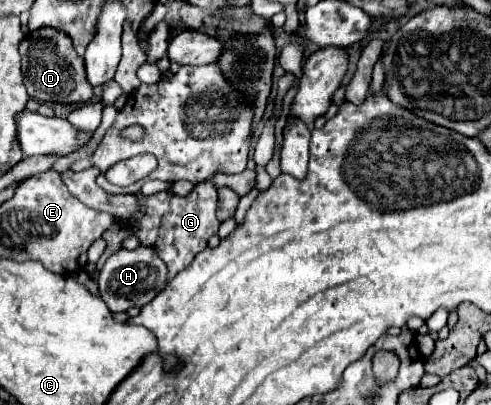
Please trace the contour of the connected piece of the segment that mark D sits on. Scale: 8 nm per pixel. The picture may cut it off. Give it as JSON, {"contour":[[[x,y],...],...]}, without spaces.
{"contour":[[[41,29],[39,33],[23,39],[19,53],[27,91],[39,103],[73,105],[87,103],[93,97],[93,89],[87,85],[87,77],[83,73],[83,59],[75,53],[71,37],[63,37],[63,33],[55,29]]]}

